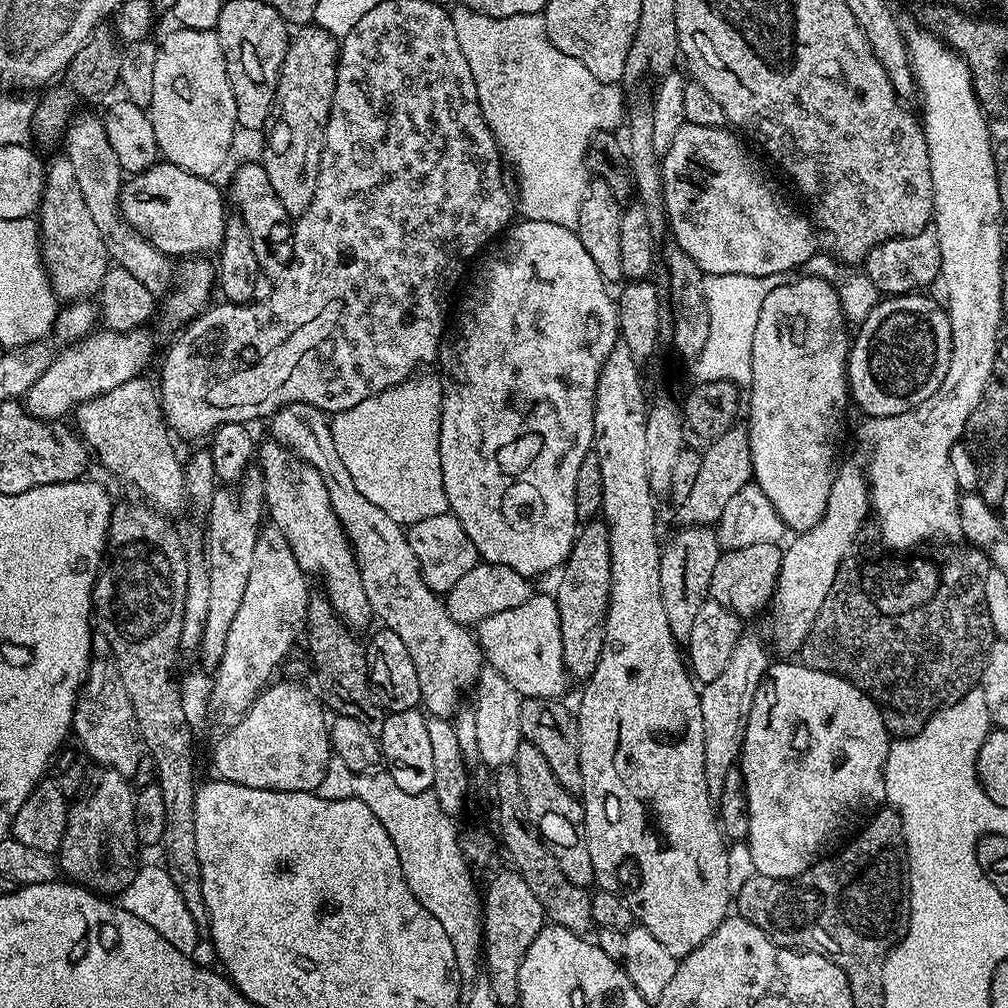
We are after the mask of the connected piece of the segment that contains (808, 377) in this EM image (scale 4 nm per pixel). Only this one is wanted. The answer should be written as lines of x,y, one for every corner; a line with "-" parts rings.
800,274
797,280
782,282
762,302
762,310
752,325
752,397
748,404
746,427
750,438
752,480
770,498
770,506
778,510
785,529
799,534
810,530
826,514
826,498
836,460
836,435
840,432
840,419
844,407
849,407
848,350
850,332
846,329
840,295
817,276

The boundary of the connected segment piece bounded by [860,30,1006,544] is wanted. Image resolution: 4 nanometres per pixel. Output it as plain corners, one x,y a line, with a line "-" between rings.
927,30
919,31
920,32
914,33
913,36
909,35
906,43
908,45
908,60
912,64
912,77
916,80
918,100
924,103
922,127
924,129
924,137
926,138
926,146
928,147
928,157
930,158
932,210
934,213
934,227
938,230
938,250
940,251
939,279
942,281
942,284
944,280
944,292
948,295
946,311
948,321
950,322
950,330
952,331
952,353
950,354
950,370
946,370
946,378
942,378
942,386
938,386
938,390
934,390
934,394
930,394
930,398
926,398
926,402
922,402
902,414
867,417
867,419
863,421
865,424
860,428
860,440
868,447
868,452
872,455
868,460
868,464
866,463
870,508
874,513
874,520
876,516
877,522
880,523
880,526
878,526
878,534
888,536
888,540
891,540
892,544
910,544
922,536
929,536
933,533
956,535
960,530
959,502
962,493
960,491
958,478
952,469
950,454
953,448
961,443
968,426
970,414
974,414
974,406
978,406
978,398
982,398
982,390
986,390
986,378
990,378
990,366
994,366
996,349
1002,340
1002,337
999,336
1000,315
1003,314
1004,308
1006,308
1006,301
1002,298
1002,274
1000,273
1000,269
1005,263
1004,240
1000,237
1000,219
1002,219
1002,213
1000,210
1000,195
998,194
998,178
996,177
994,139
992,140
992,132
988,129
989,117
986,115
979,98
976,97
976,91
972,85
972,72
968,68
968,64
965,60
959,56
955,50
949,48
943,40
933,36
931,32

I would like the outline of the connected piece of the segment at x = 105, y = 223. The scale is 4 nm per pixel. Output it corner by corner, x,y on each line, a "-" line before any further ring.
77,111
63,135
63,146
63,155
74,166
82,198
86,198
86,210
90,210
90,218
94,218
94,226
98,226
98,234
102,234
102,242
106,242
109,257
119,267
130,270
130,274
134,274
134,278
138,278
146,290
153,294
167,293
174,280
173,261
142,234
134,232
120,213
122,169
118,154
114,154
114,146
110,146
110,140
106,138
103,119
92,112

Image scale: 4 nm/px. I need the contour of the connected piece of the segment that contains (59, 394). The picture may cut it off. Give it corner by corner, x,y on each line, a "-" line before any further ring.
93,330
82,340
75,341
60,352
53,355
49,361
48,368
30,386
26,394
26,407
32,415
45,422
56,422
67,414
75,413
77,406
85,404
96,396
105,396
114,386
120,386
122,382
135,380
141,375
140,372
152,356
152,340
147,336
147,331
137,330
134,332
115,332
113,330

